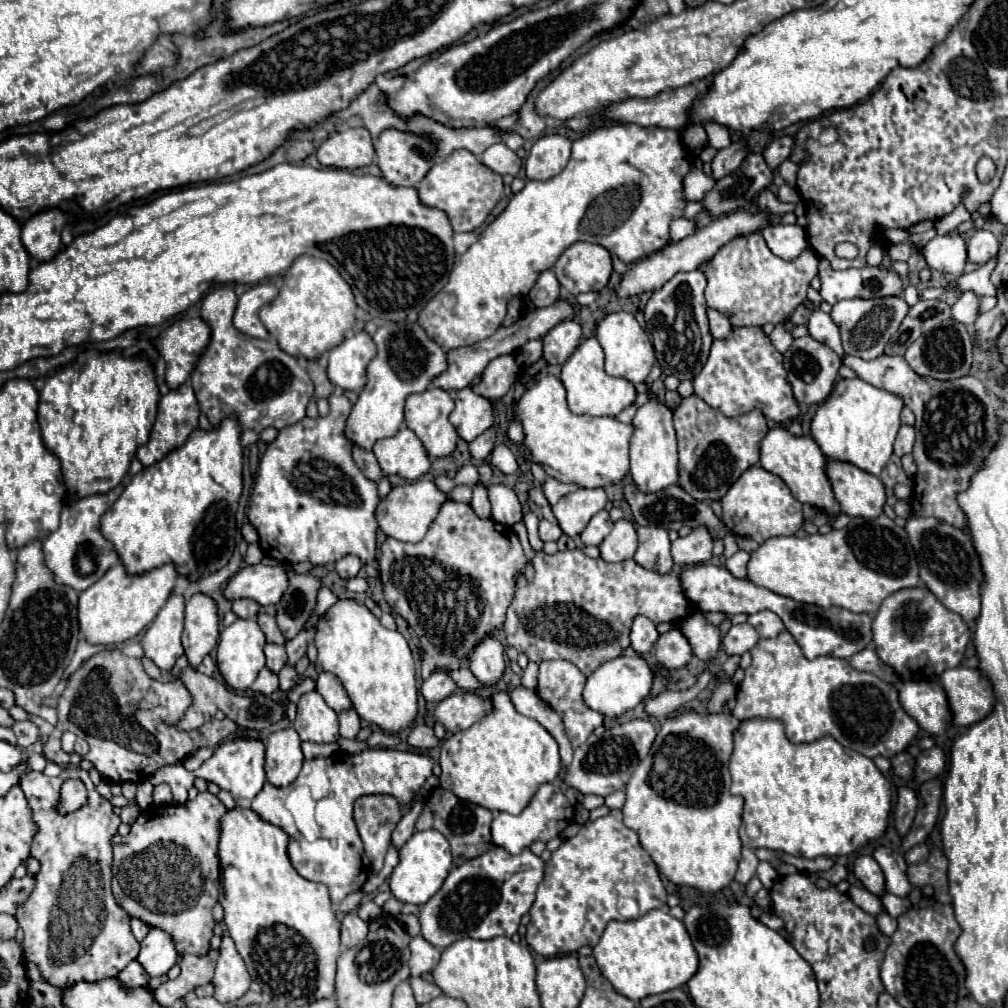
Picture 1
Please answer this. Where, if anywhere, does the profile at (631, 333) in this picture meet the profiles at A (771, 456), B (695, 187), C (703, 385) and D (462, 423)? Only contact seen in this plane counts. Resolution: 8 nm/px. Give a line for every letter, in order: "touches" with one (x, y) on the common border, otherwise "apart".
A: apart
B: apart
C: apart
D: apart

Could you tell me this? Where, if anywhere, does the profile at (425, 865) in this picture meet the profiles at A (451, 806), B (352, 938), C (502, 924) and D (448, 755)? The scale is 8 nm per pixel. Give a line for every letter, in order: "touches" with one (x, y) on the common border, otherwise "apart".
A: touches (443, 836)
B: apart
C: touches (439, 887)
D: apart

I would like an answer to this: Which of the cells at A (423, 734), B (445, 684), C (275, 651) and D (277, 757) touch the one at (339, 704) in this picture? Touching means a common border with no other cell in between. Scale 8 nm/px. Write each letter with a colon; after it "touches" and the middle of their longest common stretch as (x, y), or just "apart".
A: apart
B: apart
C: apart
D: apart

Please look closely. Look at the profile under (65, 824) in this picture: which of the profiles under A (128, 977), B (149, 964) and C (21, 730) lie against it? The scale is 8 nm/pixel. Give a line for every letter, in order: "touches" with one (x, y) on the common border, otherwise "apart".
A: touches (125, 966)
B: touches (139, 951)
C: apart

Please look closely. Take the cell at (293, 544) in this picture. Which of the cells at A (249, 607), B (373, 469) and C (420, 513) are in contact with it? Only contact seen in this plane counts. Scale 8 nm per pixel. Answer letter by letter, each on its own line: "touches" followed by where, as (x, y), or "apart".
A: apart
B: touches (359, 467)
C: touches (376, 516)

